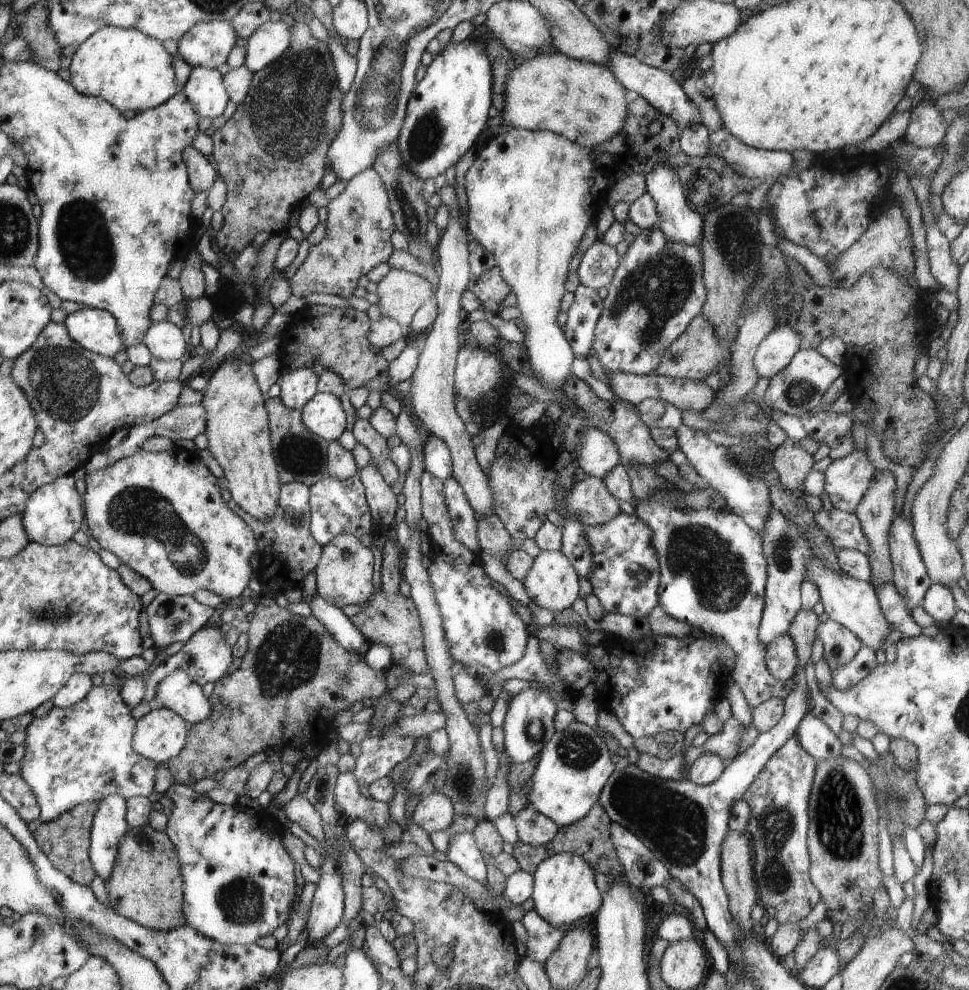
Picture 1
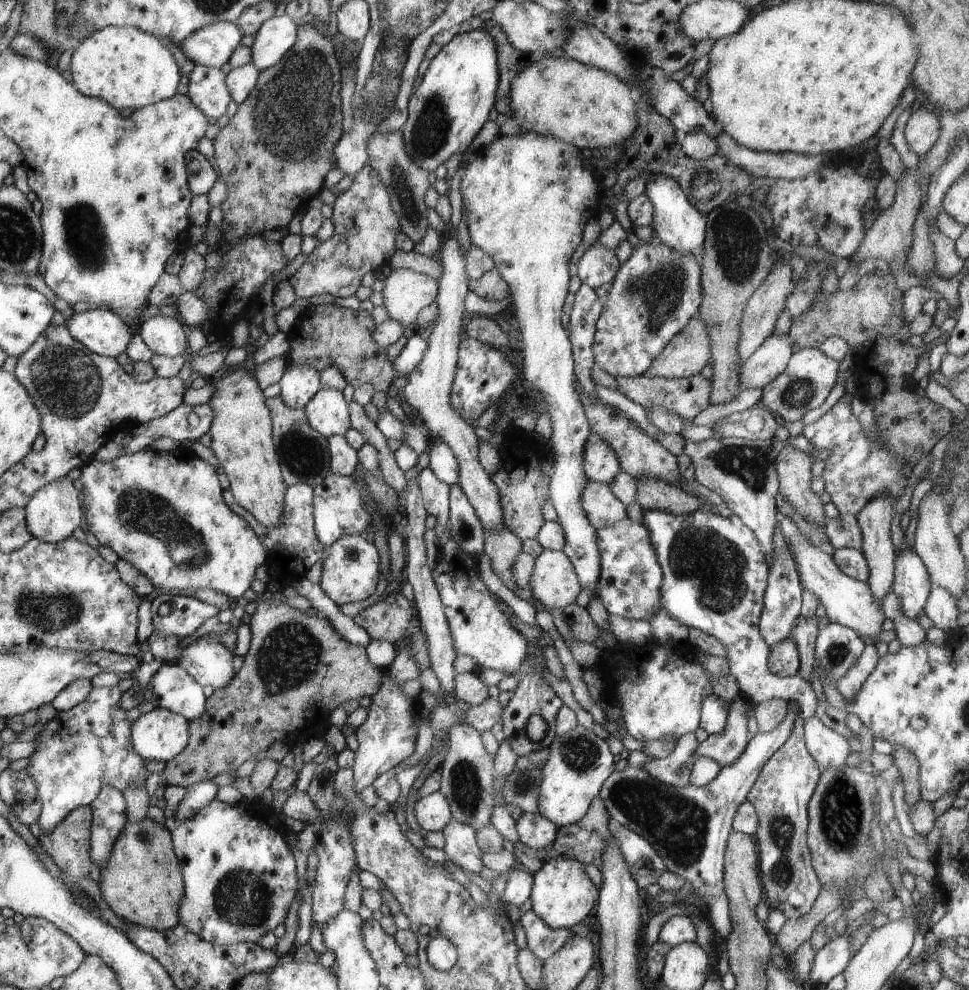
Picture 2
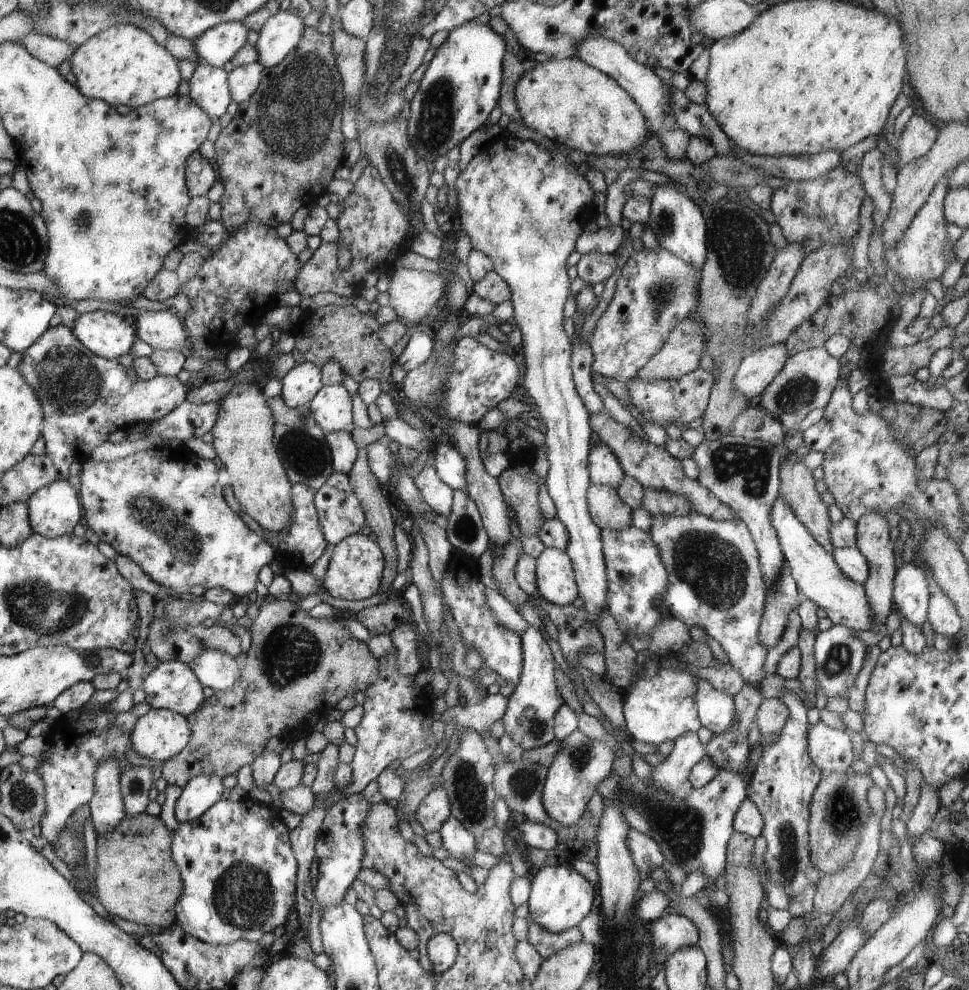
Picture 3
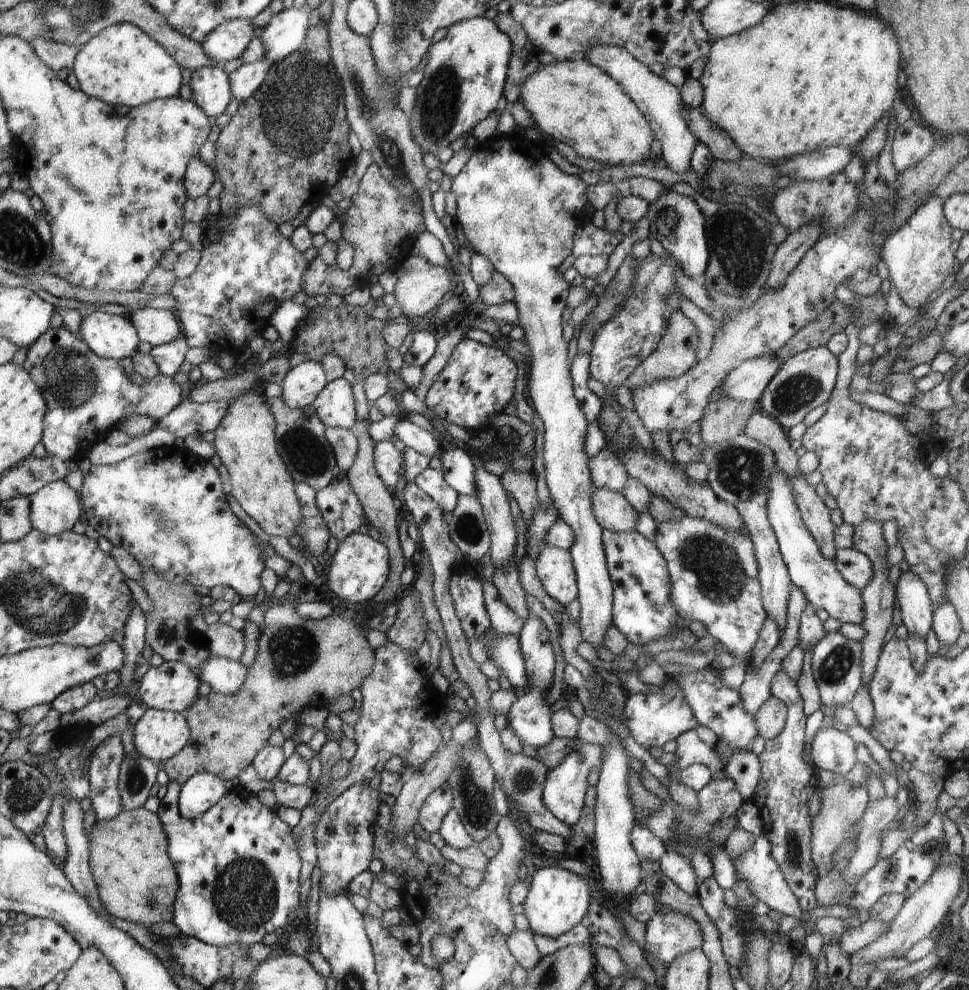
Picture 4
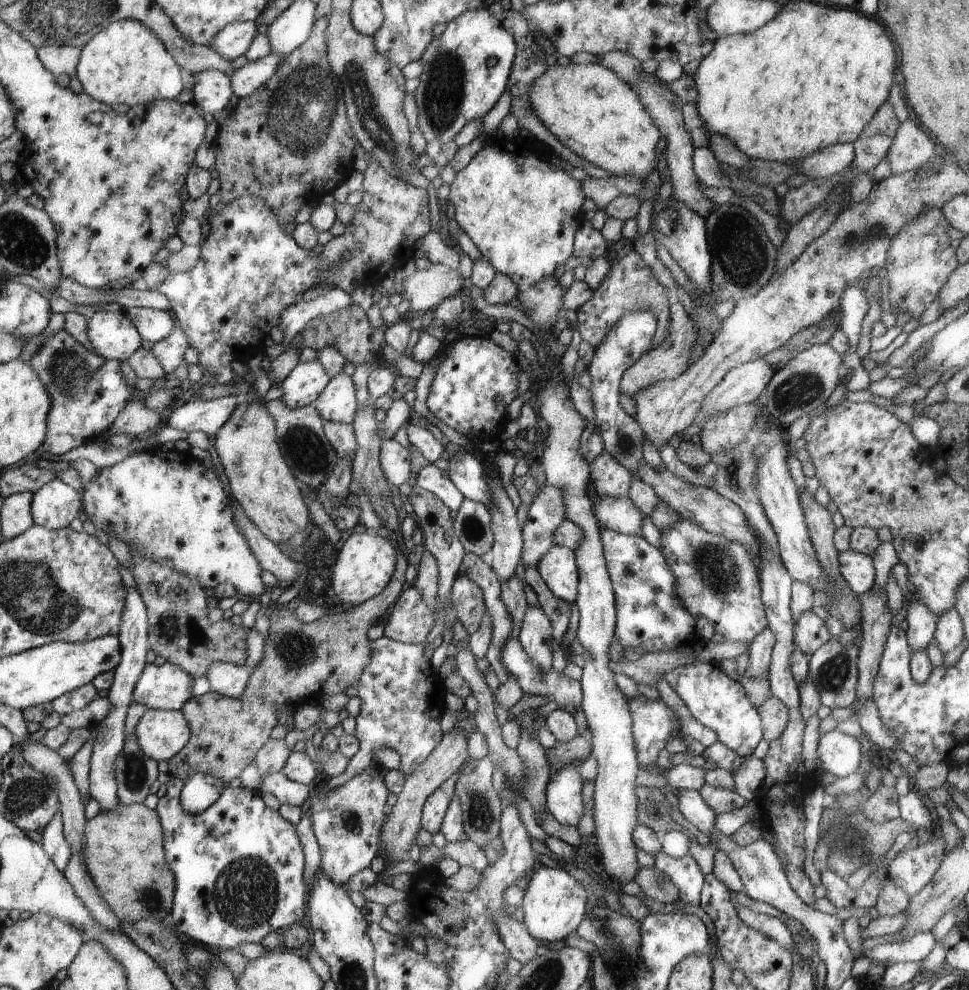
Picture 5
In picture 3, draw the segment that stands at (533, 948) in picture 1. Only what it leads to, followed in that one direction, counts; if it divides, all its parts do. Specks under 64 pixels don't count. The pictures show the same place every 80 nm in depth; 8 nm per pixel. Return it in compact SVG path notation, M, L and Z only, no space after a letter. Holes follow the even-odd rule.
M530 917L526 919L529 922L527 941L534 946L536 952L543 960L552 956L554 952L566 948L569 944L583 940L582 933L577 926L559 933L553 933L542 928L542 926L535 923Z

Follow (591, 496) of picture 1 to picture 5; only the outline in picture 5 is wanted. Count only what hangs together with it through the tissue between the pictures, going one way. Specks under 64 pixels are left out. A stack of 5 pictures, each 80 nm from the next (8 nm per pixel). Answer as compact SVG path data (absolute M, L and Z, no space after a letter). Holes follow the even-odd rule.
M598 495L593 502L599 524L625 535L640 535L645 514L628 497Z

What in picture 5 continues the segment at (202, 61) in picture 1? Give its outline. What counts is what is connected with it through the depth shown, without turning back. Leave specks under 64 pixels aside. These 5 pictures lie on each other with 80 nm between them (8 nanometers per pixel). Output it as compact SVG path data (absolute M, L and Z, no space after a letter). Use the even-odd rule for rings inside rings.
M234 21L221 30L210 47L220 56L233 61L249 50L258 34L258 24L255 21Z

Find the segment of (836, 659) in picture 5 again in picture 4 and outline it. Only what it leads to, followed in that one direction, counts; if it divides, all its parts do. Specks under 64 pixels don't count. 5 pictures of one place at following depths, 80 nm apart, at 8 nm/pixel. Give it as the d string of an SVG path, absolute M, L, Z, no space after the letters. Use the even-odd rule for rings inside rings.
M841 631L826 633L811 650L813 677L823 704L848 706L863 683L861 641L846 638Z

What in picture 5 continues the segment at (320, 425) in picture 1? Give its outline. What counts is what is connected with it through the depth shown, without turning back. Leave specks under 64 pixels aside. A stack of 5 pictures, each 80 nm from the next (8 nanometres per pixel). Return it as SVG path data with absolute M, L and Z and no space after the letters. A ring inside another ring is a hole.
M343 372L332 377L332 382L321 392L316 402L311 403L326 421L345 425L354 422L358 403L356 384L352 384L352 379Z

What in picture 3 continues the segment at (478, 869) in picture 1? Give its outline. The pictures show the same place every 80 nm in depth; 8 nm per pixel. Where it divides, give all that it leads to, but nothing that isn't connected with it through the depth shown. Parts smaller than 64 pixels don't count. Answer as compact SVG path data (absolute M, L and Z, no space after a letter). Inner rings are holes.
M455 816L448 817L439 833L442 847L449 852L449 856L459 861L471 859L477 851L475 834L470 832Z

